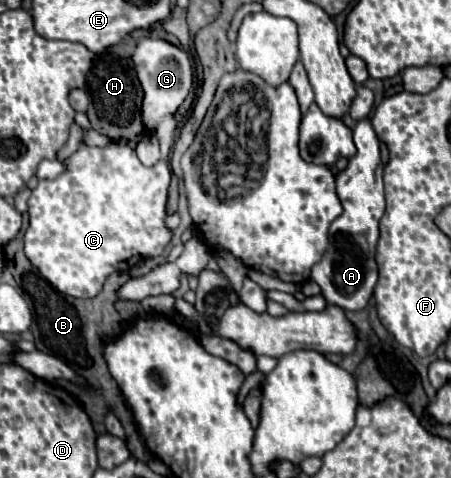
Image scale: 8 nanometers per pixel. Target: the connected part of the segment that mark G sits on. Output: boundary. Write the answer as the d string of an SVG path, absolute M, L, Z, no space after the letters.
M141 38L135 46L135 52L131 56L133 70L137 74L137 80L143 88L143 106L141 106L141 122L147 132L155 132L155 128L161 124L161 120L169 114L175 114L177 108L183 104L187 94L193 88L193 64L185 50L155 38Z

